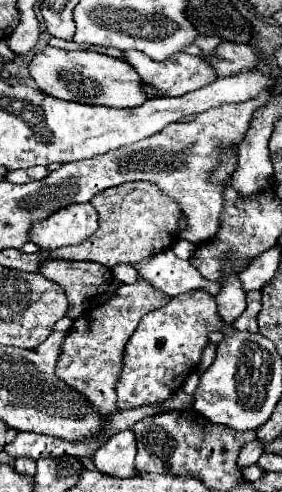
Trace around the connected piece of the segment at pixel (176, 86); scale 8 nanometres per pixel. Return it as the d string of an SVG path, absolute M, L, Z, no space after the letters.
M124 51L124 61L128 61L136 69L136 73L142 77L142 81L154 85L162 95L170 95L170 97L186 95L186 93L190 93L194 89L210 85L218 77L210 69L210 65L204 63L204 59L200 59L196 55L188 55L188 53L172 55L172 59L164 59L164 63L160 63L160 61L152 61L142 51Z

